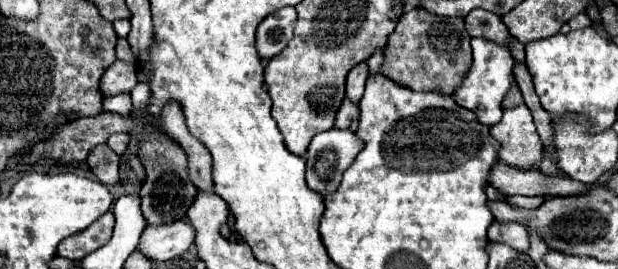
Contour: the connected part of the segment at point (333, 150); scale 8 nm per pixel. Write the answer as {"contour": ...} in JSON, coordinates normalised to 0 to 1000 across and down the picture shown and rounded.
{"contour":[[[540,472],[515,494],[495,569],[495,688],[524,732],[537,725],[583,554],[586,524],[570,487]]]}

